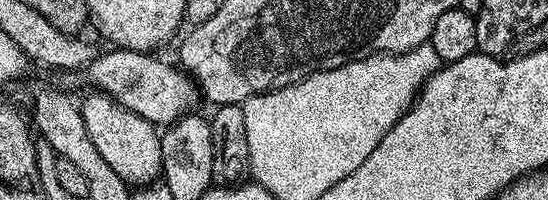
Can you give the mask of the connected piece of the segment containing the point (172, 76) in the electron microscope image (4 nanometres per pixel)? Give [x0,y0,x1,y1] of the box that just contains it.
[87,47,199,127]

